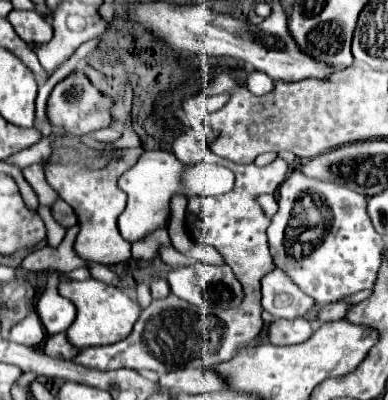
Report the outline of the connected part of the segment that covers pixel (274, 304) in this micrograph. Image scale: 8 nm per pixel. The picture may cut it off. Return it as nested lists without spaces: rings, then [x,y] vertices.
[[[277,268],[261,280],[261,292],[261,306],[263,310],[271,312],[273,318],[293,320],[305,316],[315,304],[313,298],[305,296],[305,292],[293,286],[293,282],[283,272],[277,272]]]

